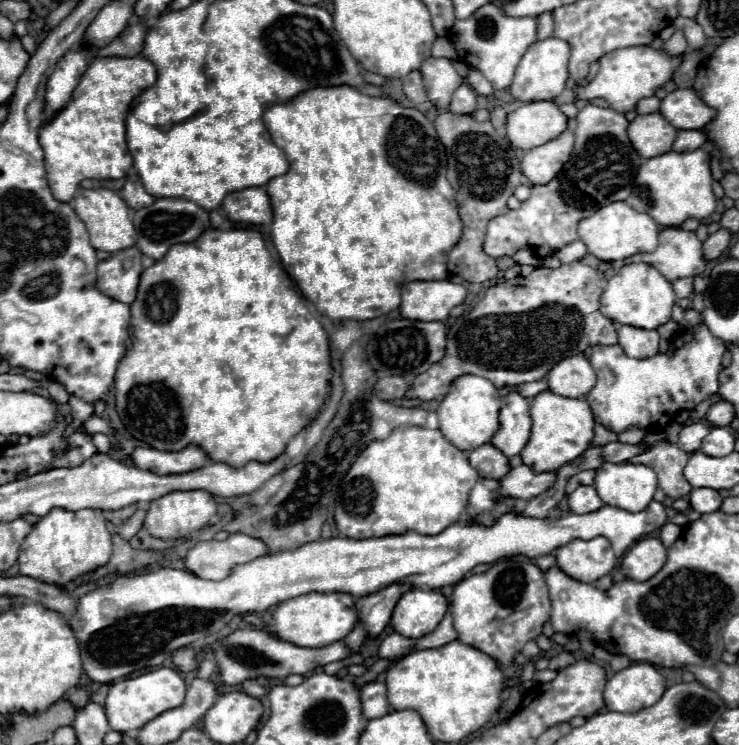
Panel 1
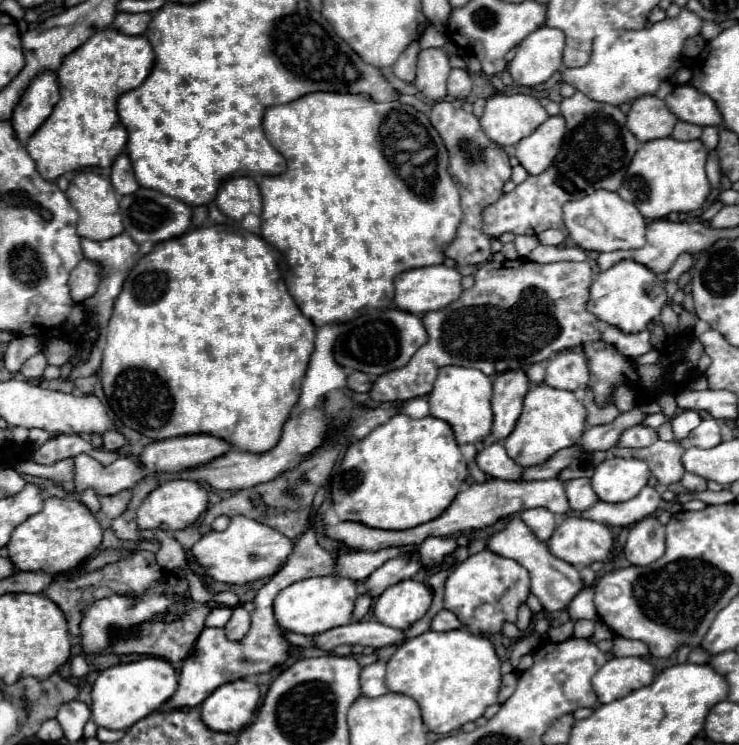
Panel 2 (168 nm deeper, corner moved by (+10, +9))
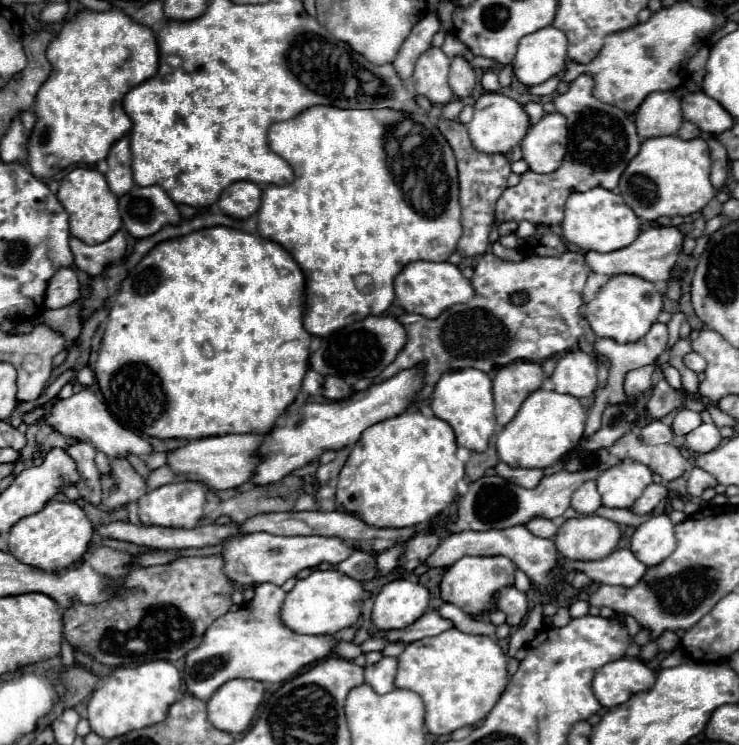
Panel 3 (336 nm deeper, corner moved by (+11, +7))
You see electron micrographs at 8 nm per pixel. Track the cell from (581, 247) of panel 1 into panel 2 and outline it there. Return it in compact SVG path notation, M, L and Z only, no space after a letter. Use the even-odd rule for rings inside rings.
M546 229L546 231L542 231L538 235L538 239L540 239L542 245L560 245L564 241L564 237L566 235L562 231L558 231L558 229Z

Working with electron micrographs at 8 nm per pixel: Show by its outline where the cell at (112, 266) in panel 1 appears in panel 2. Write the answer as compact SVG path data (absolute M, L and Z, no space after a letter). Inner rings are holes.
M84 259L70 273L70 279L68 279L70 297L76 303L80 303L80 301L84 301L96 293L98 283L100 283L100 267L96 263Z

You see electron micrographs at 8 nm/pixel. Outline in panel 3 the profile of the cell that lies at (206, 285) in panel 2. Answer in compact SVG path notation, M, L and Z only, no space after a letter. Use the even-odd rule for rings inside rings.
M209 227L193 231L189 235L169 239L153 247L121 281L119 293L109 313L107 329L101 341L99 359L95 363L95 377L105 395L105 403L113 417L127 429L157 437L157 439L201 439L213 435L229 433L257 433L265 435L273 429L273 423L285 413L285 409L295 401L301 391L301 381L309 369L309 343L311 335L303 327L303 309L305 309L305 275L299 265L283 247L256 234L245 233L231 227Z

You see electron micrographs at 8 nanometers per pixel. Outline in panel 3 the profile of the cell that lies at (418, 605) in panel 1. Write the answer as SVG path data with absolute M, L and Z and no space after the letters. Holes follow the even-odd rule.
M405 577L389 581L375 597L373 625L381 631L405 629L427 611L429 595L423 585Z

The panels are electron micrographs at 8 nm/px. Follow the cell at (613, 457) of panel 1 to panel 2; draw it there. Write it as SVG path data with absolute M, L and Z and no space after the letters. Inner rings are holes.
M634 425L622 433L618 445L620 447L650 447L654 441L658 441L658 433L654 427Z

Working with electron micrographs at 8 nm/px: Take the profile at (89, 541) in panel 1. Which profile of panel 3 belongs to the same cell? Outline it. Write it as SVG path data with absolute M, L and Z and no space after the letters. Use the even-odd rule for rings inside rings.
M51 499L39 513L23 517L9 531L9 553L17 561L47 573L57 573L75 561L81 561L93 539L93 523L73 501Z

